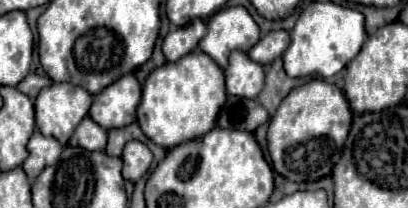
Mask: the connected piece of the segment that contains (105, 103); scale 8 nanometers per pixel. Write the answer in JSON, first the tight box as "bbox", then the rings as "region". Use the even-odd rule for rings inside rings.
{"bbox":[89,74,141,130],"region":[[[133,74],[121,76],[115,84],[93,96],[89,116],[105,130],[123,128],[135,122],[135,110],[141,100],[141,86]]]}

